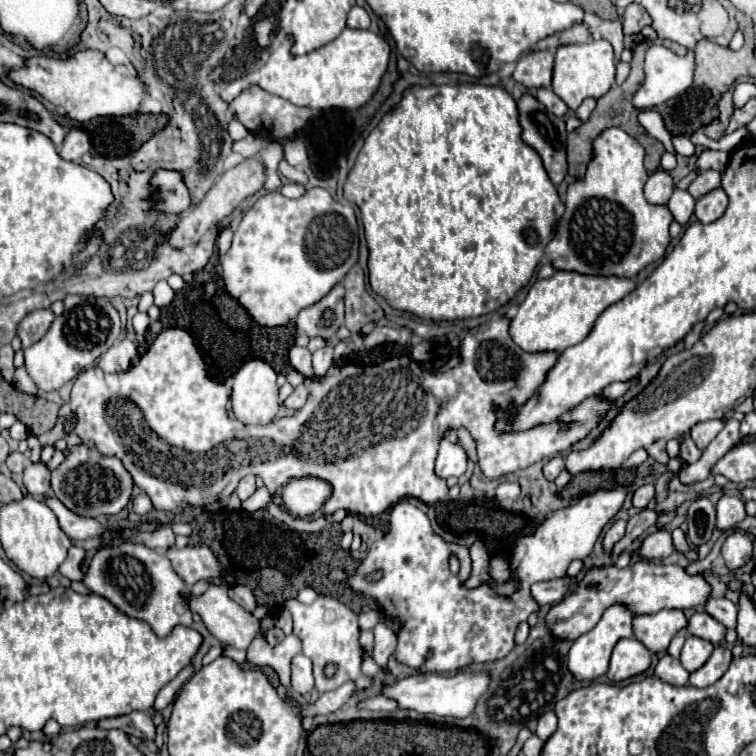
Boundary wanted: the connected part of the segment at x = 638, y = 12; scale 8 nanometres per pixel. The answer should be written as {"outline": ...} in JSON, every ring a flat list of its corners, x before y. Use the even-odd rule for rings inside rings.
{"outline":[[630,4,624,14,622,14,622,28,624,34,634,34,640,32,644,26,648,26,652,22,652,18,648,16,648,12,644,10,644,6,640,4]]}

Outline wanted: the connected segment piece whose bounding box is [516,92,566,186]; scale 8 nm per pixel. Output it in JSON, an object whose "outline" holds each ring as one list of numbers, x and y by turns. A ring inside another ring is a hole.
{"outline":[[524,92,516,100,516,106,518,106,518,118,520,118,520,126,522,126,524,144,532,146,540,154,550,180,558,186,562,182,562,178,566,176,566,126,564,126,564,120,554,116,552,112,546,112,544,104,534,94,528,94,528,92]]}

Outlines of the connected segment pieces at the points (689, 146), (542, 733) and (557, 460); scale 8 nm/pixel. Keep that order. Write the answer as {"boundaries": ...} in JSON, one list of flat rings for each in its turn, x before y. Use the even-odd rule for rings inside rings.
{"boundaries":[[[684,134,671,136,674,148,684,154,684,156,692,156,694,154,694,144,690,142,690,138]],[[554,710,546,712,546,714,544,714,544,716,540,716,540,720,538,720,536,736,538,736,540,740,546,740,546,738,548,738,548,736,552,736,552,732,556,730,556,724,558,724,558,718,556,718]],[[562,456,550,458,550,460,544,464,544,468,542,468,546,480,556,480,562,470,564,470,564,458,562,458]]]}

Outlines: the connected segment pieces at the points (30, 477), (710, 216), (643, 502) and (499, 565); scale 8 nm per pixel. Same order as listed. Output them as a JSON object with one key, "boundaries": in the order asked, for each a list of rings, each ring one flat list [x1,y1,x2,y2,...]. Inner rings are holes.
{"boundaries":[[[42,462,28,464,24,470,24,486,26,486,26,492,32,494,34,498,48,494,50,492,50,470]],[[716,188,716,190,704,194,702,198,696,200,696,210,694,210,694,214,696,214,696,218,698,218,700,222,710,224,710,222,718,220,718,218,724,214,726,206,728,206,728,196,726,196,726,192,724,192,722,188]],[[644,484,644,486,636,488,636,492,632,496,632,506,638,510,644,510,652,498,654,498,654,484]],[[492,558,492,560,490,560,490,576,492,576,498,584,504,584,506,580,510,580,508,562,506,562,504,558]]]}

